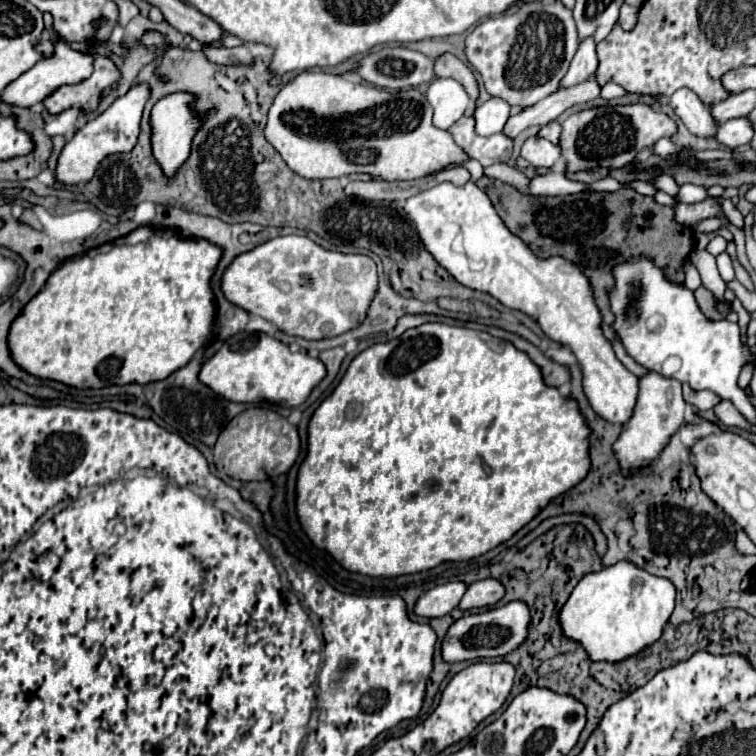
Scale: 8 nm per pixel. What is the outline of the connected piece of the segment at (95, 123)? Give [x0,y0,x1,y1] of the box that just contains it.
[57,84,149,184]

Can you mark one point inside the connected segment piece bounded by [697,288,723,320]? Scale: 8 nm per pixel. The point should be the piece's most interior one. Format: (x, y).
(704, 298)

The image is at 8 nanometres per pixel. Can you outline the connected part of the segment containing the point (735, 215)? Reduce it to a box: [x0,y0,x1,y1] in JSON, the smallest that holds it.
[715,197,744,229]

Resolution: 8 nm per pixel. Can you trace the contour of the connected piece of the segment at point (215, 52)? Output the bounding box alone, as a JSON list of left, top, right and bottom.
[203,44,251,64]

